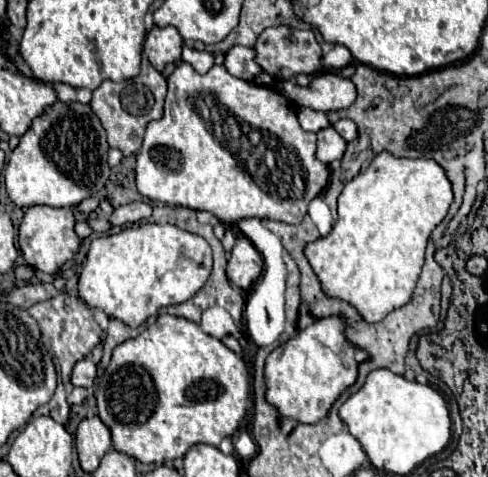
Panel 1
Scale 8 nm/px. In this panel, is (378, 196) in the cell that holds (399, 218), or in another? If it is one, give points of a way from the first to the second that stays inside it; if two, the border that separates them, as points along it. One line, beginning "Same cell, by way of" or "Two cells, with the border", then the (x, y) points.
Same cell, by way of (387, 217)

